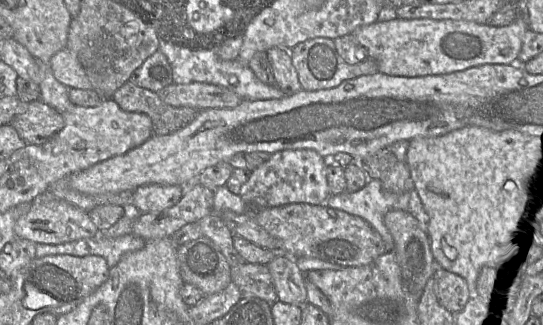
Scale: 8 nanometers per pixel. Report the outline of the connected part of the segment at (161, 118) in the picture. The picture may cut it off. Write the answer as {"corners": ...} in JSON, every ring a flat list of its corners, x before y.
{"corners":[[130,81,123,84,111,99,124,111,147,115,152,121,153,135,176,132,191,123,199,113,190,107,165,104,156,92,138,87]]}

